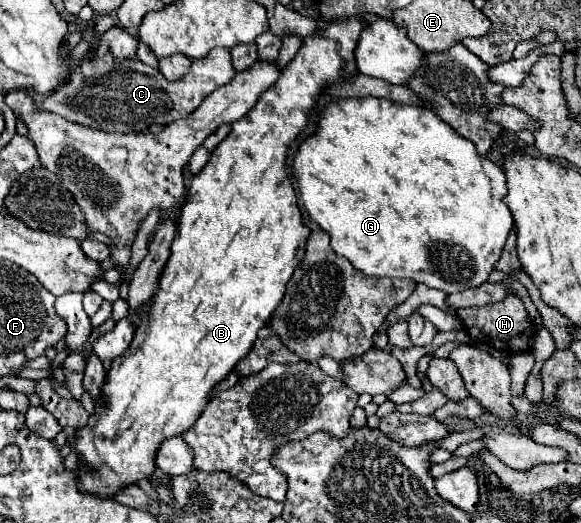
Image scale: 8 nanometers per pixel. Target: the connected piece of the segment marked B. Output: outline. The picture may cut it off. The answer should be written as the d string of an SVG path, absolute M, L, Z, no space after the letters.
M352 17L352 19L334 21L334 23L324 23L318 35L306 37L302 47L300 47L300 51L296 53L296 57L288 63L286 69L282 69L280 79L270 89L266 89L260 95L258 103L250 109L250 113L246 117L242 117L236 123L232 123L230 135L210 153L210 161L206 163L206 167L192 179L192 185L188 189L188 201L186 201L186 205L180 211L178 231L176 231L176 237L174 237L172 247L170 247L172 255L170 255L170 259L168 259L168 263L166 263L166 267L164 267L164 271L162 271L162 275L158 279L158 289L156 289L154 297L146 305L142 305L142 313L144 315L142 315L142 321L140 321L138 329L134 329L134 339L132 339L130 347L126 349L124 355L120 355L120 357L116 357L112 361L112 367L106 373L104 393L100 397L102 401L96 403L96 411L90 415L88 425L76 429L74 447L78 449L78 455L80 455L80 463L76 467L78 491L96 495L100 499L114 499L114 493L118 493L118 489L126 489L126 485L132 485L132 483L136 485L140 479L150 479L154 469L156 469L156 453L158 453L162 441L168 439L168 437L178 437L178 435L182 437L198 421L198 417L202 415L202 409L206 409L206 405L212 399L214 387L220 385L232 373L234 365L242 357L246 357L246 353L250 351L250 345L254 345L254 337L258 335L258 329L262 329L262 325L268 323L272 311L282 301L286 283L290 281L296 265L302 261L304 251L306 251L306 239L310 235L310 229L304 227L300 209L296 205L296 193L294 193L292 179L290 179L288 169L286 169L286 151L288 151L288 145L296 139L296 135L306 125L308 113L310 113L316 97L320 95L322 87L326 83L332 83L332 81L340 79L340 77L346 77L346 75L350 77L350 75L354 75L358 71L356 69L356 61L354 61L354 47L356 47L356 41L360 37L360 31L362 31L362 19L360 17Z

